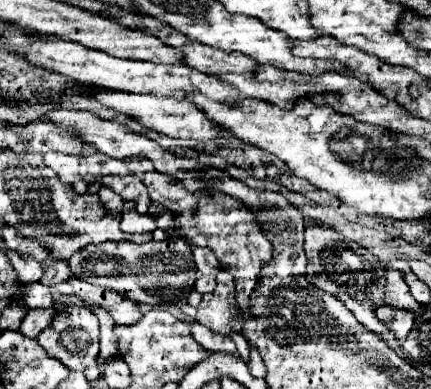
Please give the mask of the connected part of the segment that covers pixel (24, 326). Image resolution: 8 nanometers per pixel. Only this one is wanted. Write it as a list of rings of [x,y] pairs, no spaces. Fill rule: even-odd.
[[[49,308],[49,310],[29,310],[25,314],[25,318],[21,320],[21,328],[19,332],[23,336],[29,336],[29,338],[37,338],[37,334],[41,330],[45,330],[51,320],[55,318],[55,308]]]

